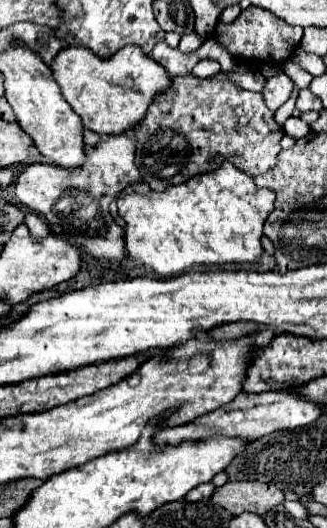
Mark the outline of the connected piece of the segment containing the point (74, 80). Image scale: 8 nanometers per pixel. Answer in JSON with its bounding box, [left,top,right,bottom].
[52,45,172,135]

